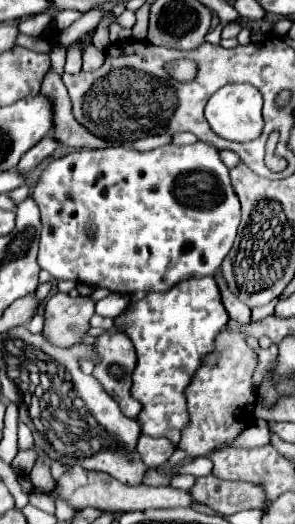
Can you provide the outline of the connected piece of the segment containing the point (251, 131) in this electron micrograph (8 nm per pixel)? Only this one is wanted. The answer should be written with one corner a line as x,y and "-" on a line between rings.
230,84
214,92
214,96
206,104
206,120
212,130
234,142
250,142
262,134
264,118
262,118
262,94
252,84

